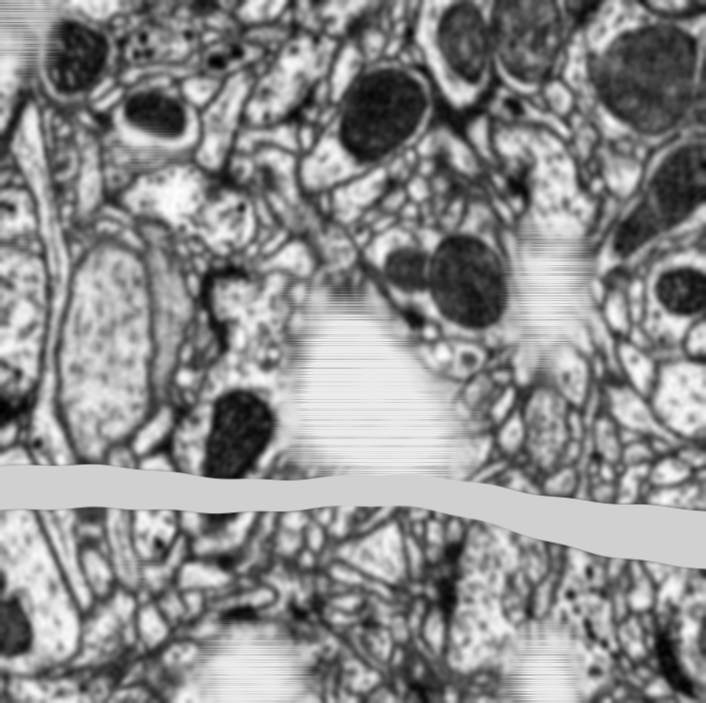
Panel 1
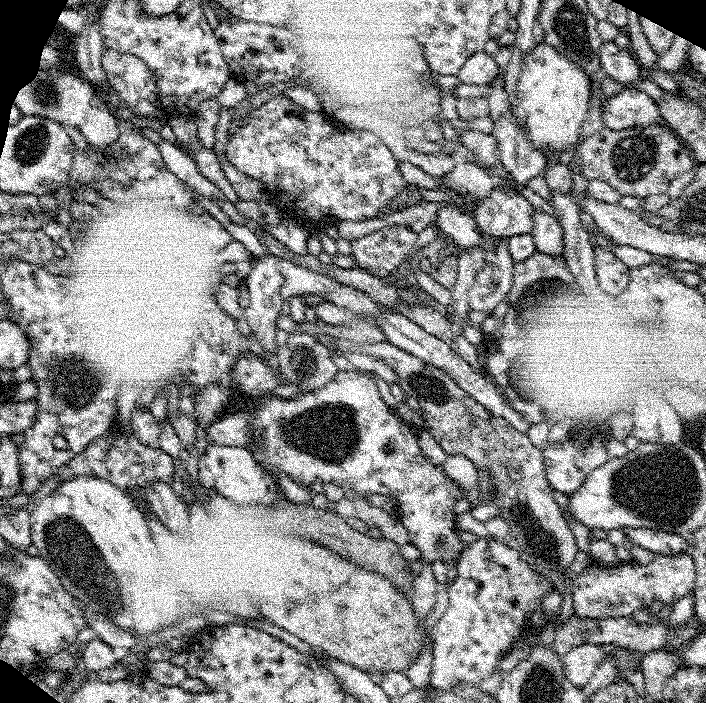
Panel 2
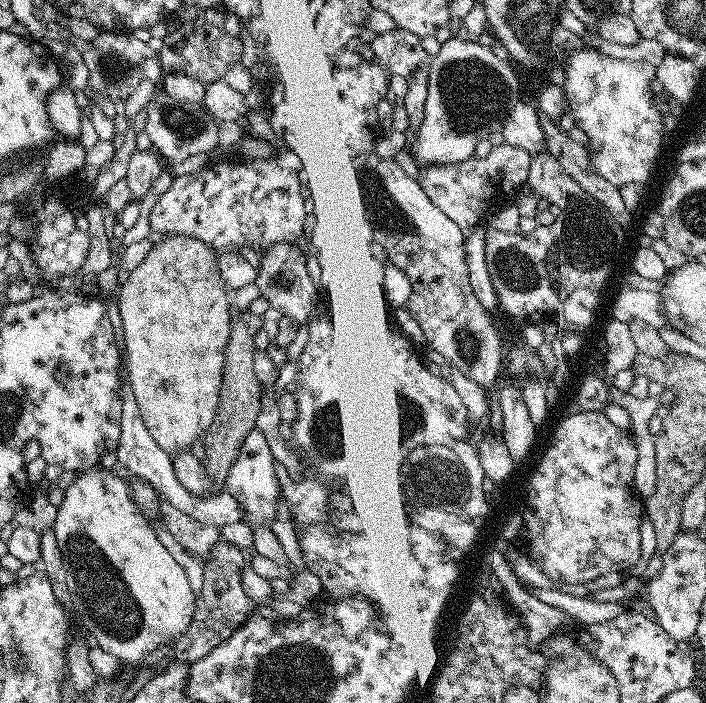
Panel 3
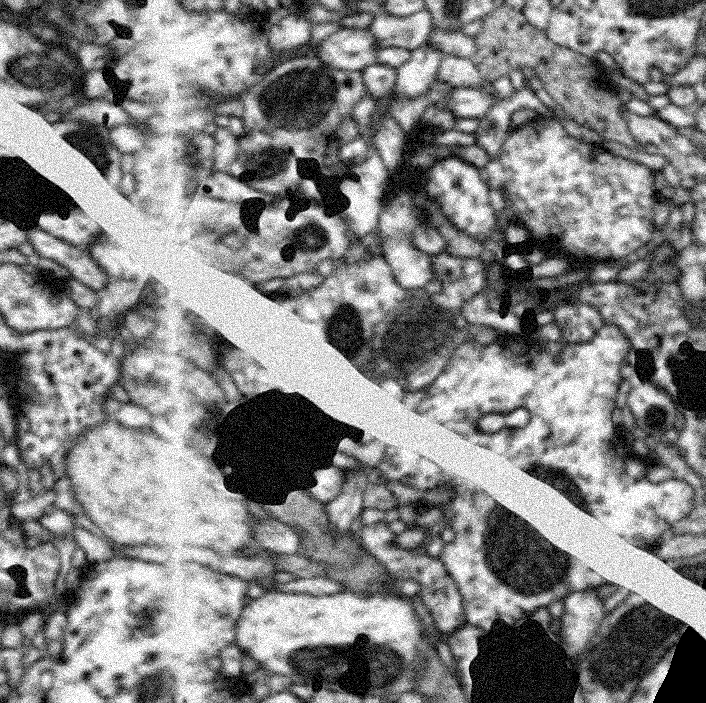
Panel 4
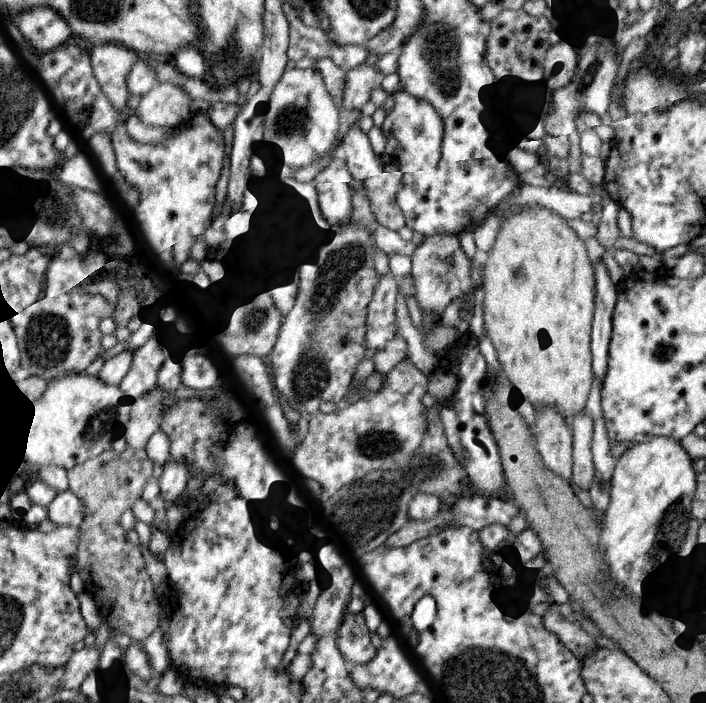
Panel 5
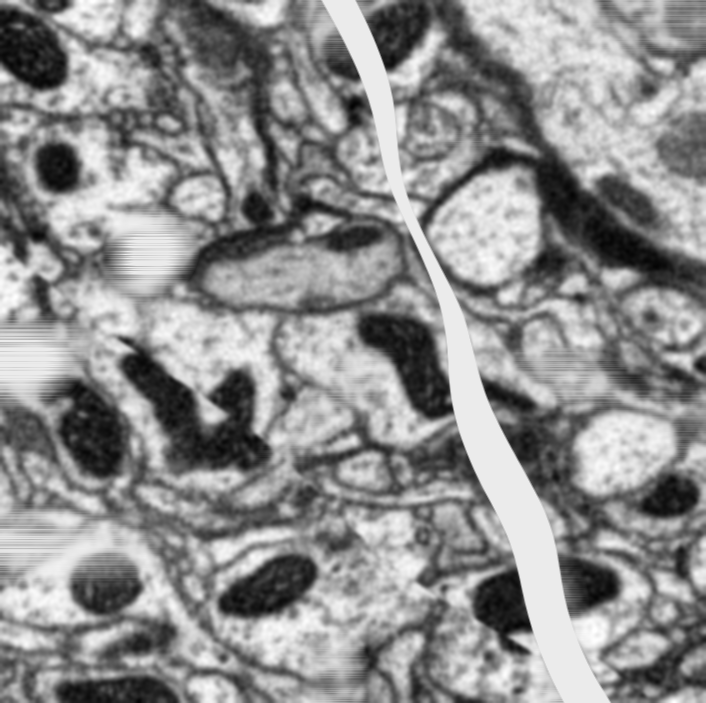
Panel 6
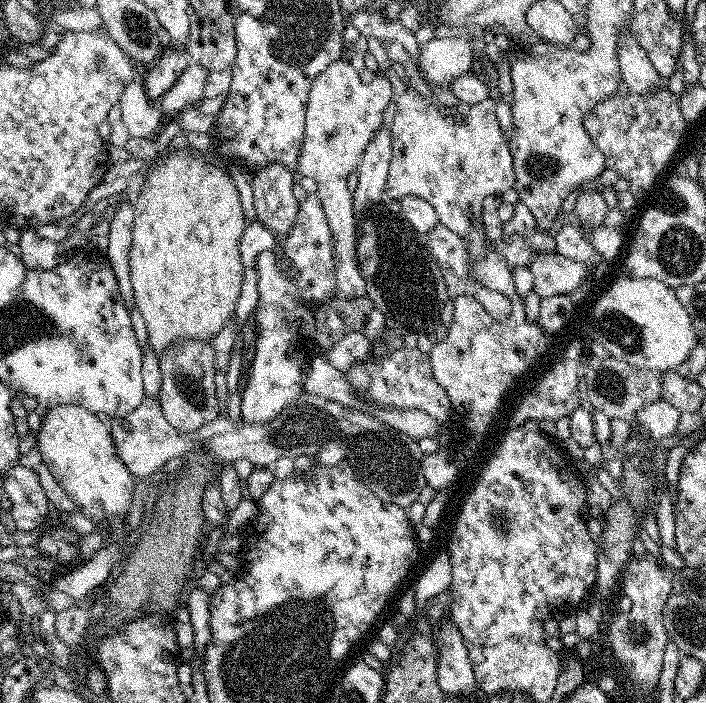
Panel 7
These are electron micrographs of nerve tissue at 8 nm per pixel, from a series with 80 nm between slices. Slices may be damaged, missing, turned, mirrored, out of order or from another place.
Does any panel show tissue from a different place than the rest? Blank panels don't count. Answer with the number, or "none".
6

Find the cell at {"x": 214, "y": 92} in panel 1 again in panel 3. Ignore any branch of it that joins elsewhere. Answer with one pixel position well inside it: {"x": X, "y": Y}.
{"x": 224, "y": 103}

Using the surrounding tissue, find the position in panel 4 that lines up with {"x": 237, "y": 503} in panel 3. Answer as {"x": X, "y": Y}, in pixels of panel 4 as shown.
{"x": 340, "y": 508}

